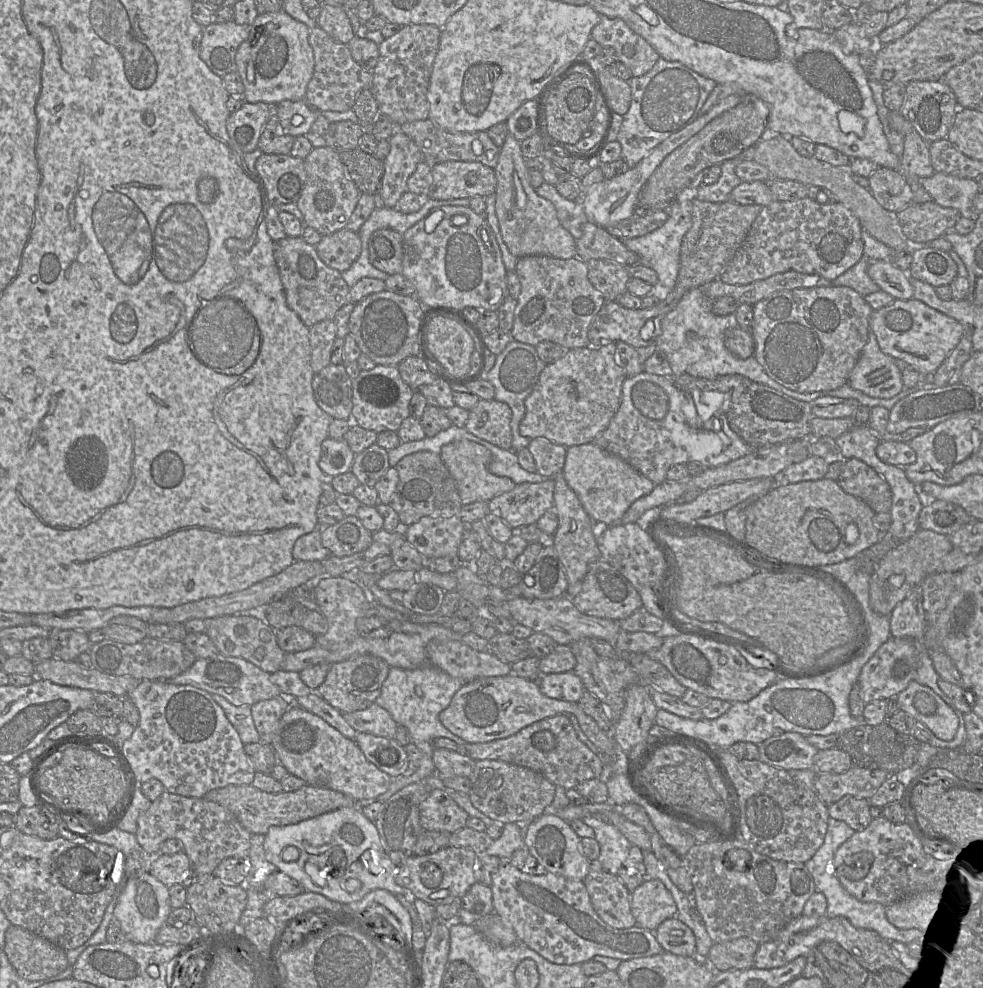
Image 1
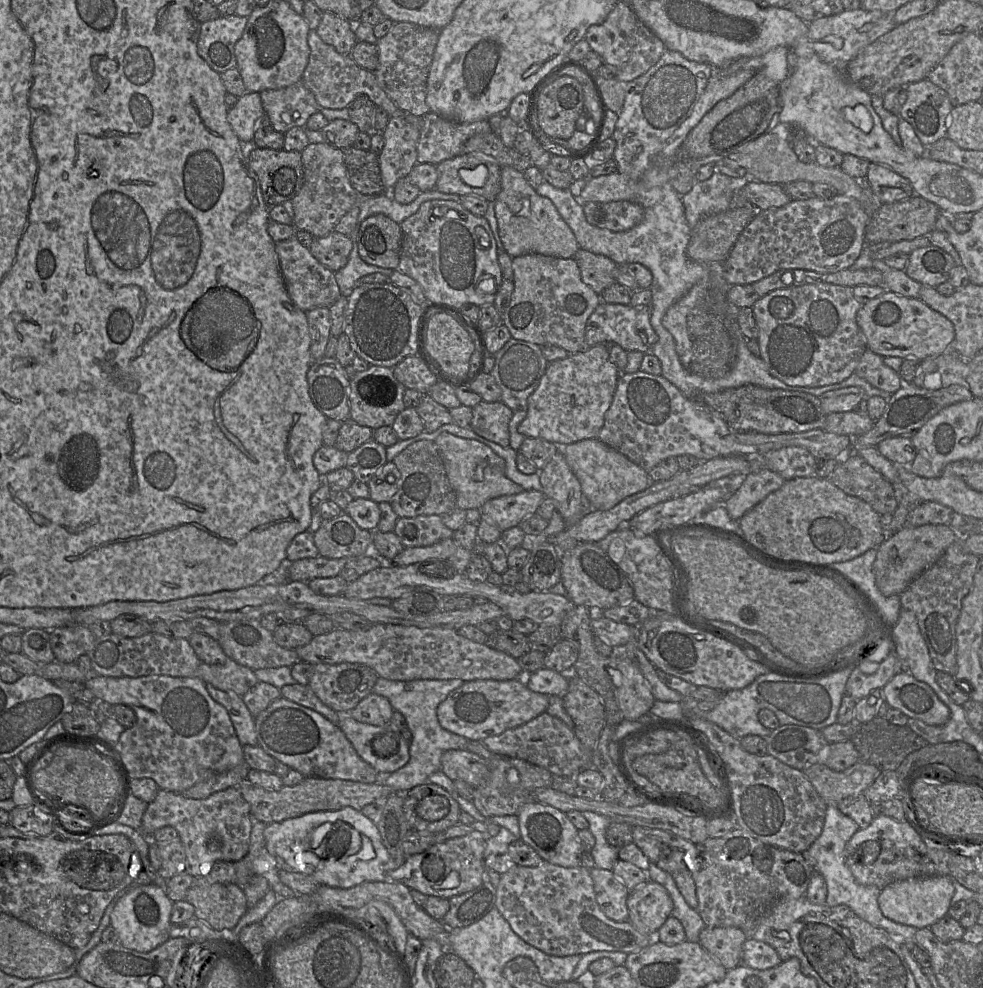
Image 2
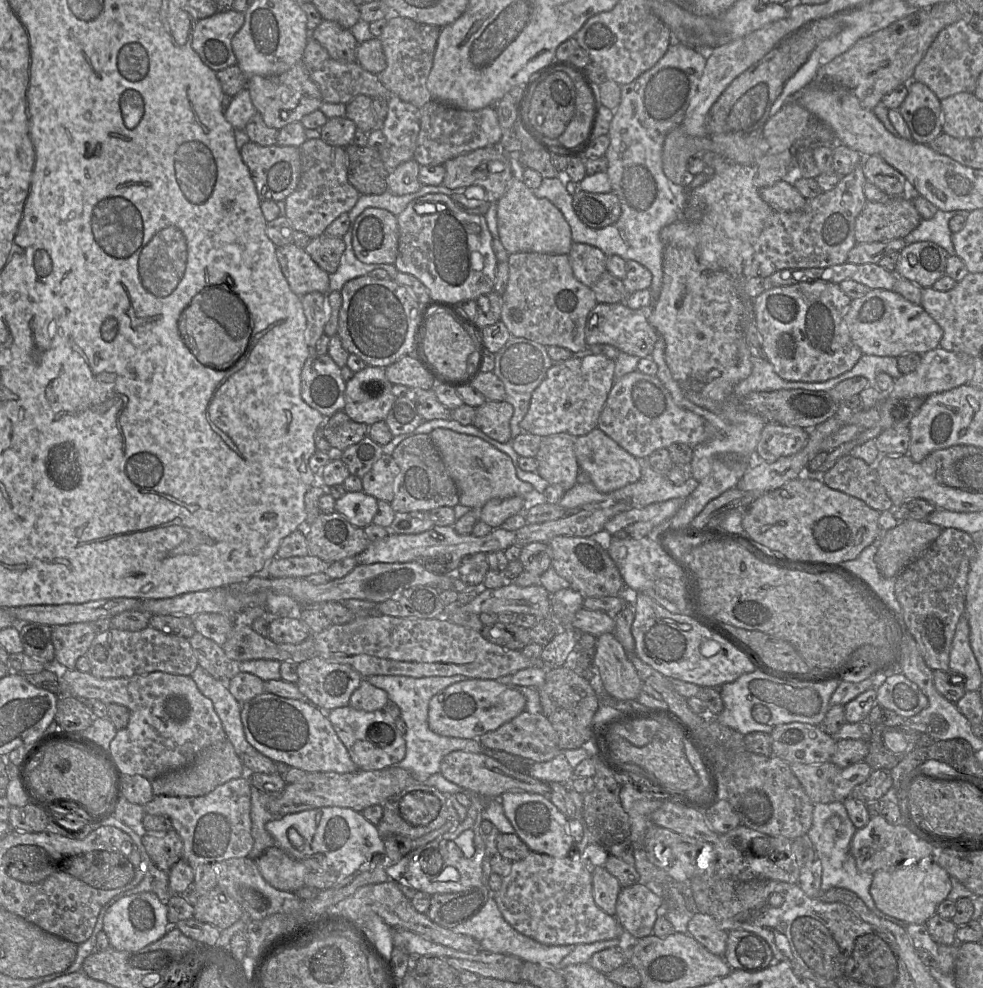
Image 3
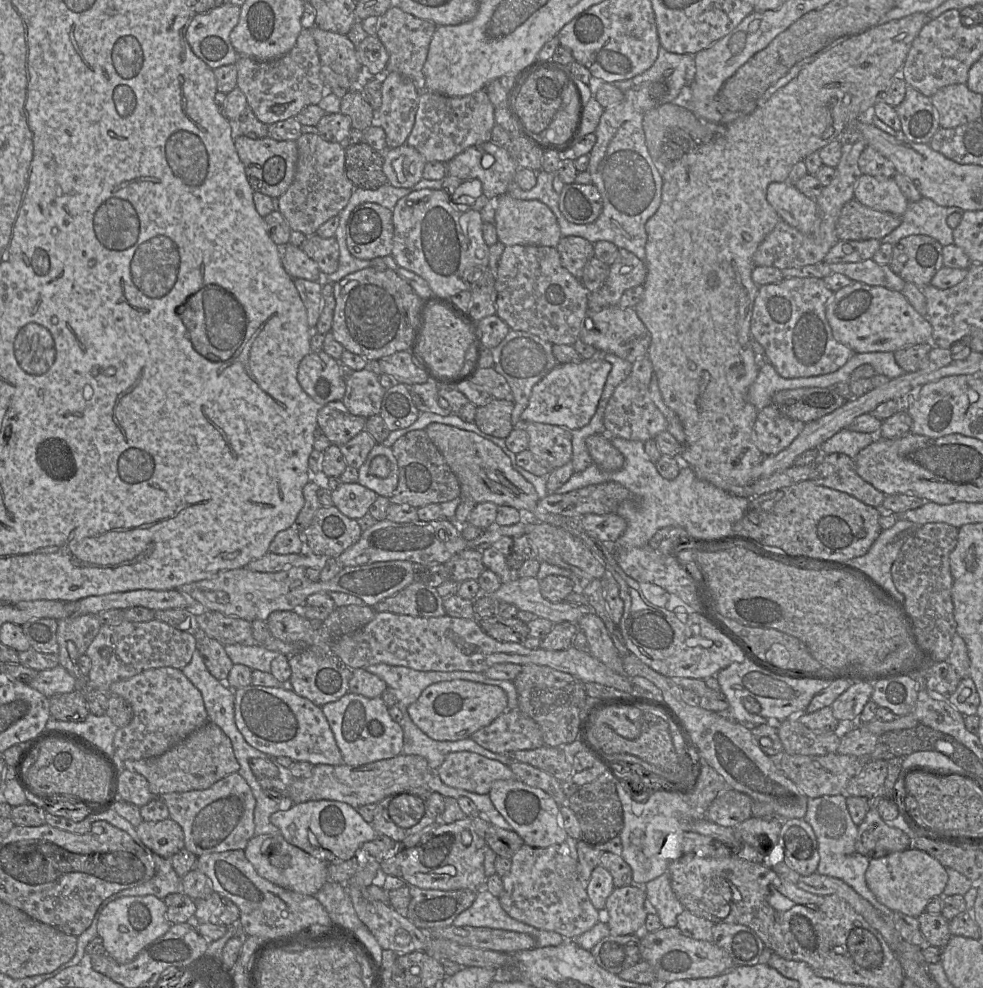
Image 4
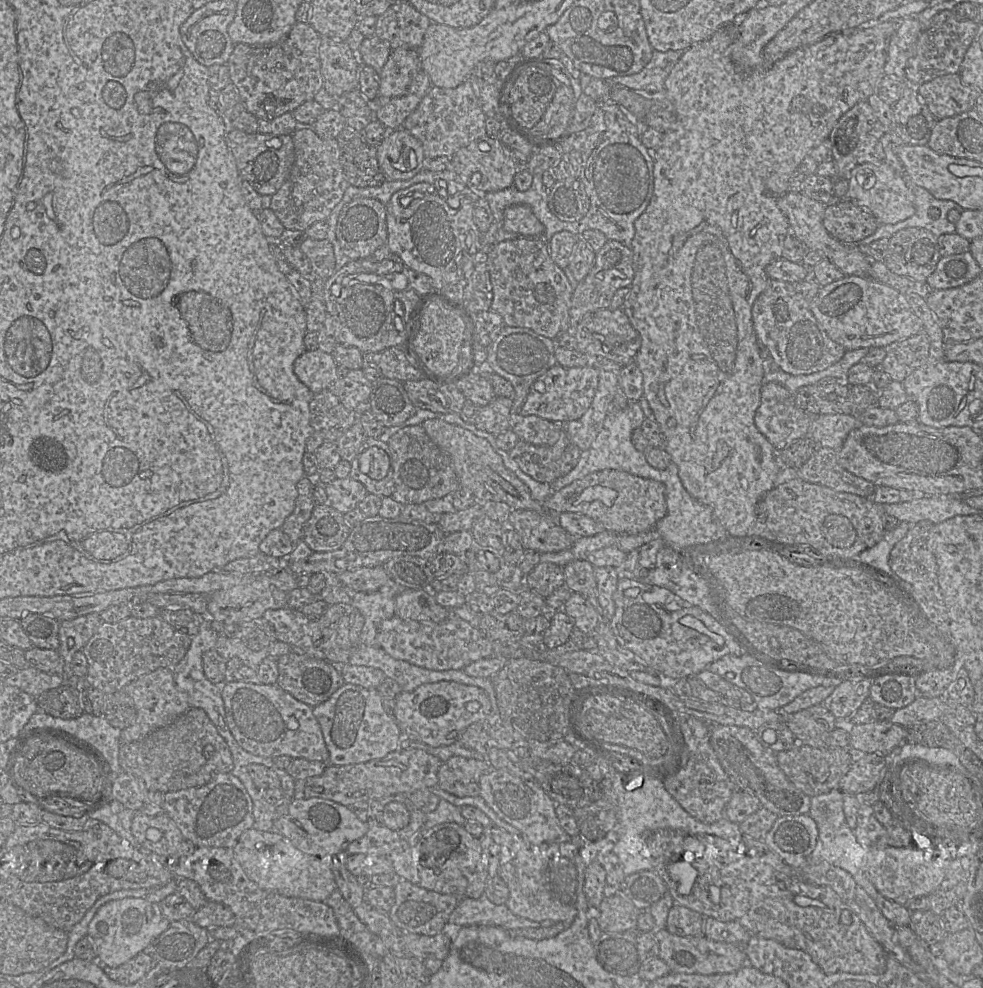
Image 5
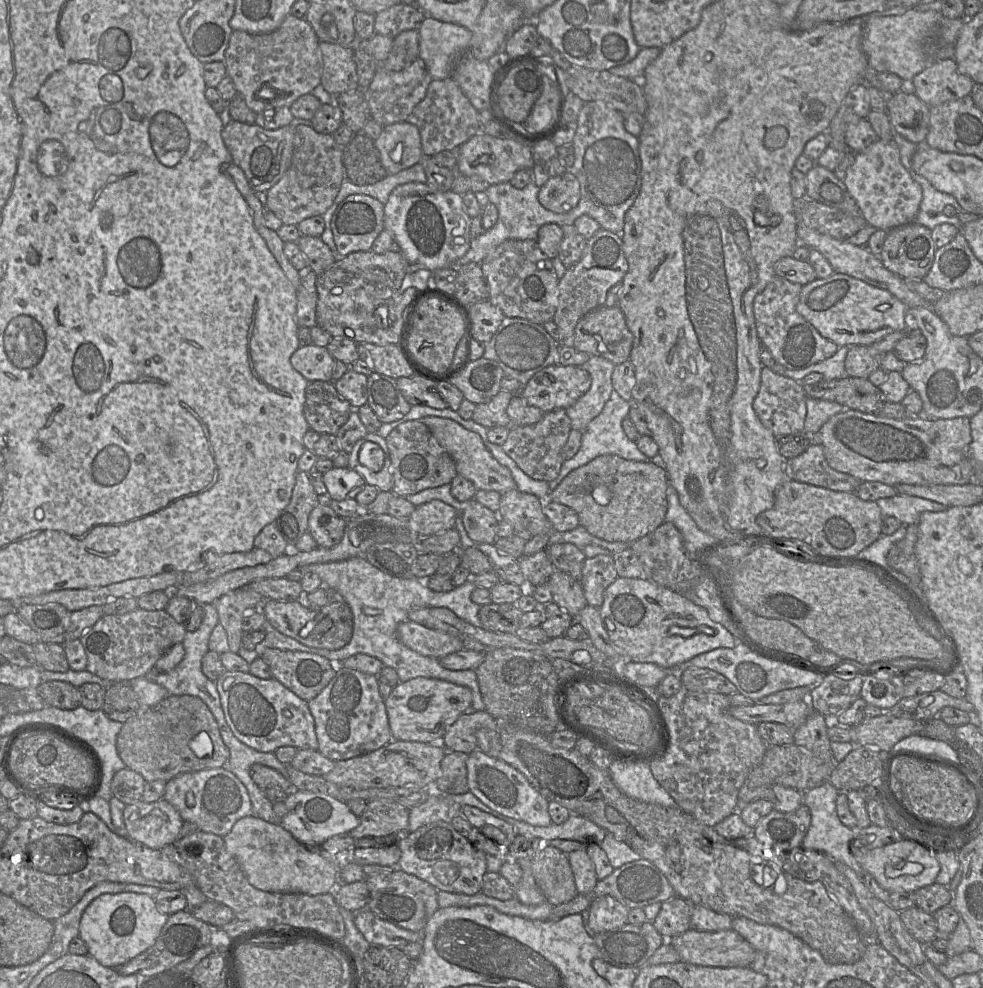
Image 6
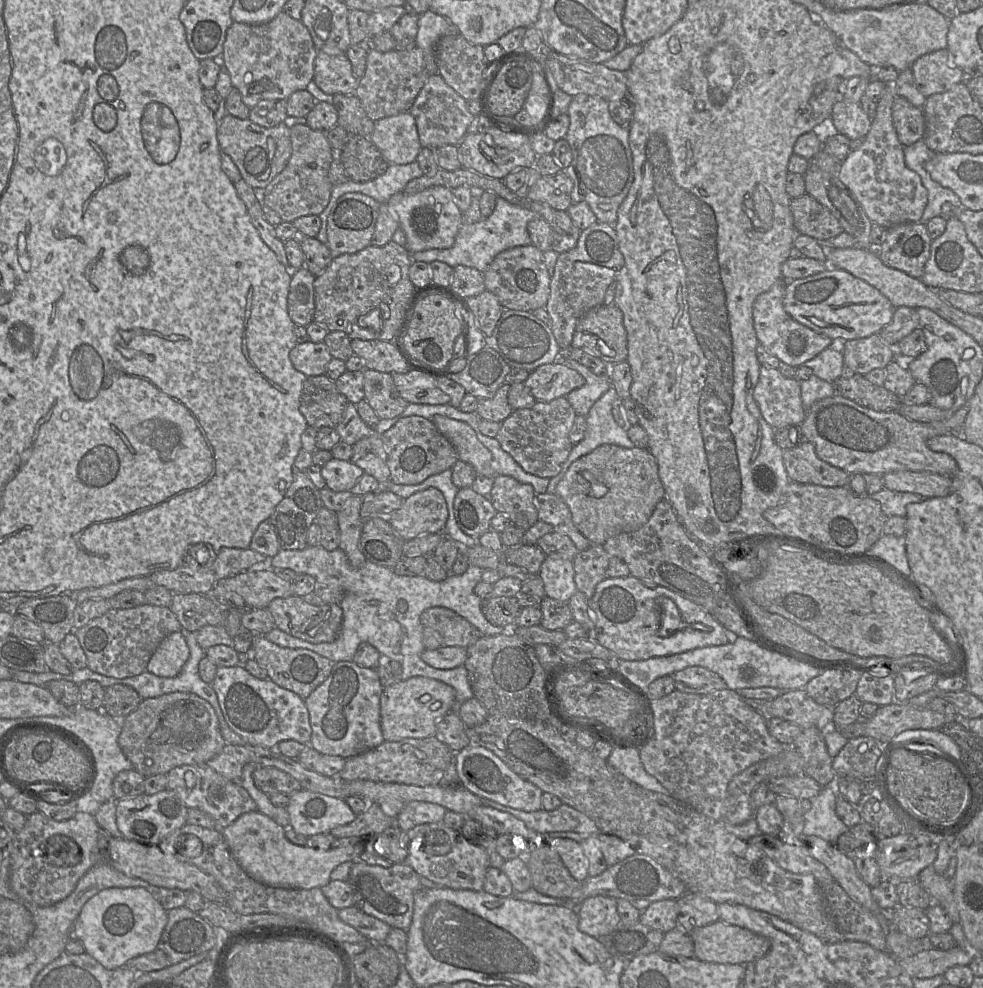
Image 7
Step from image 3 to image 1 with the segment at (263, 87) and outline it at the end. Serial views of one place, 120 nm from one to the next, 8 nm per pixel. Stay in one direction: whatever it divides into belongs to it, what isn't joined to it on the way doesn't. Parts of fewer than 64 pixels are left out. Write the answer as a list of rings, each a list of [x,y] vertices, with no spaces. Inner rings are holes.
[[[284,100],[274,106],[274,113],[279,119],[284,134],[297,137],[306,135],[316,118],[316,110],[305,100]]]

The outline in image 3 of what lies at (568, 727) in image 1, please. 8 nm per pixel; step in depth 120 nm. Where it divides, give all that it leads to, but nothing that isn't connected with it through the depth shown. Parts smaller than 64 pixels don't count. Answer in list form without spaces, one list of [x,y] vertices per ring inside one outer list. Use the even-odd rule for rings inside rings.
[[[523,711],[498,729],[483,734],[478,740],[484,749],[505,751],[533,762],[548,762],[561,752],[558,734],[543,713]]]

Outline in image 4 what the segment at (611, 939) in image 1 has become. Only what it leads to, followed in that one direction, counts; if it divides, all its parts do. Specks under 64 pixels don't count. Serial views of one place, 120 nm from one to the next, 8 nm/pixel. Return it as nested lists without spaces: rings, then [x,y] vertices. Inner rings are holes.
[[[524,844],[511,859],[510,872],[502,877],[504,888],[499,896],[502,908],[512,918],[537,929],[557,932],[565,940],[574,940],[600,921],[600,913],[593,906],[586,887],[580,880],[578,861],[557,852],[557,845],[534,848]]]

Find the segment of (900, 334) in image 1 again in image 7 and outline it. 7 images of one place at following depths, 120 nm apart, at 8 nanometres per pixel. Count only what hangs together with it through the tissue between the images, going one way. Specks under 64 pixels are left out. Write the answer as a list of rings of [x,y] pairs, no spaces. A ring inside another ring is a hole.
[[[833,267],[807,278],[788,281],[783,305],[794,320],[829,337],[833,343],[879,334],[891,322],[895,310],[889,299],[876,288]]]

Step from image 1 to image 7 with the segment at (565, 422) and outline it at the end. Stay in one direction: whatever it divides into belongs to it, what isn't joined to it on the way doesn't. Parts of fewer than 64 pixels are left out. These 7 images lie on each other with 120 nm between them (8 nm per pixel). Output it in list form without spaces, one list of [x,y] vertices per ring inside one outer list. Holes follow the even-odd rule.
[[[557,359],[536,368],[524,383],[536,401],[550,402],[566,397],[572,390],[583,386],[584,382],[584,378],[577,371],[566,367]]]

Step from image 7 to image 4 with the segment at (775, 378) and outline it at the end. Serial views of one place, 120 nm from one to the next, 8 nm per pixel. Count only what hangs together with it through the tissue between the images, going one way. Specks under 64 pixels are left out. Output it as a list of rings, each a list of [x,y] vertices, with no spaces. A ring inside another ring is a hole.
[[[774,404],[759,411],[753,441],[761,453],[773,456],[786,449],[804,430],[805,423],[784,416]]]

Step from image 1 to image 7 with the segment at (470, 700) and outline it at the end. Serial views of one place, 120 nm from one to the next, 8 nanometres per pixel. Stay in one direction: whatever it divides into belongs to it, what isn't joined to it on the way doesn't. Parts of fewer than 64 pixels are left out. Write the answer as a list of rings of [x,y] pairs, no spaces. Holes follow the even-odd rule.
[[[416,676],[396,680],[383,689],[380,697],[380,726],[384,740],[393,742],[436,735],[437,721],[453,710],[455,698],[454,688],[436,679]]]

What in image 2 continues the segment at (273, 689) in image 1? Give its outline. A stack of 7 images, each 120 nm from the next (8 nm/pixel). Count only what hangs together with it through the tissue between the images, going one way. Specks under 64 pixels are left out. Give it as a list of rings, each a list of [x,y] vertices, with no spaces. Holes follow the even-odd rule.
[[[229,657],[221,664],[201,662],[196,670],[196,677],[218,689],[233,691],[241,697],[259,682],[252,669]]]

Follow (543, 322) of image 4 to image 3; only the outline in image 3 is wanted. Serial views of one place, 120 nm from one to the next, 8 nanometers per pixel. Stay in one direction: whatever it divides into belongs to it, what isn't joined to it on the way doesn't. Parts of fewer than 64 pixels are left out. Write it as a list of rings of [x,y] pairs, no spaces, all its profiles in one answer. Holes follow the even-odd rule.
[[[517,252],[508,256],[509,278],[505,292],[501,296],[501,317],[500,321],[504,323],[512,336],[524,337],[533,340],[544,346],[560,346],[570,350],[573,355],[580,355],[586,352],[587,343],[585,341],[585,324],[587,316],[594,306],[598,303],[593,290],[576,279],[573,274],[570,259],[568,255],[546,254],[536,252]]]

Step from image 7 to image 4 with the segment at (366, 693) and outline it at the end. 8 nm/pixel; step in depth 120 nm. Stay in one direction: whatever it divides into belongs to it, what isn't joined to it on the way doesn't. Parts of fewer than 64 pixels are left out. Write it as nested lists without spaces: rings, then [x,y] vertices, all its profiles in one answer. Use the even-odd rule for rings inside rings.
[[[347,693],[336,702],[321,708],[341,752],[343,764],[359,767],[402,754],[403,730],[391,719],[388,707],[381,697],[369,699]]]

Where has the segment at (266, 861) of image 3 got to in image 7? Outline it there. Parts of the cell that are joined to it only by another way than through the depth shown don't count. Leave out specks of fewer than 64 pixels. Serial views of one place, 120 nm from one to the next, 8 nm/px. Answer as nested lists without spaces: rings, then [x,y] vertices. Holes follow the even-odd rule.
[[[259,811],[244,813],[234,822],[222,830],[223,837],[233,857],[240,867],[257,882],[270,887],[287,889],[322,888],[331,881],[331,872],[341,863],[356,861],[357,845],[351,847],[331,847],[328,850],[294,845],[285,836],[285,829],[278,825],[272,818]]]

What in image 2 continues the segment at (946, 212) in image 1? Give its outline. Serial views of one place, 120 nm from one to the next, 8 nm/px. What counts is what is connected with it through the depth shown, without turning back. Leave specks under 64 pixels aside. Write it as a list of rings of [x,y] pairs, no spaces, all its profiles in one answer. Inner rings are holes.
[[[915,194],[901,201],[881,204],[868,220],[865,229],[865,244],[887,244],[927,236],[935,229],[940,212],[936,204]]]

